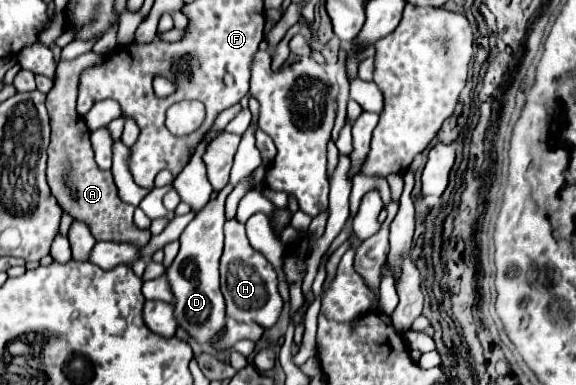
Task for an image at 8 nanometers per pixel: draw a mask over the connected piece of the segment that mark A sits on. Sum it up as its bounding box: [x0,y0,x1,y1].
[47,52,151,246]

